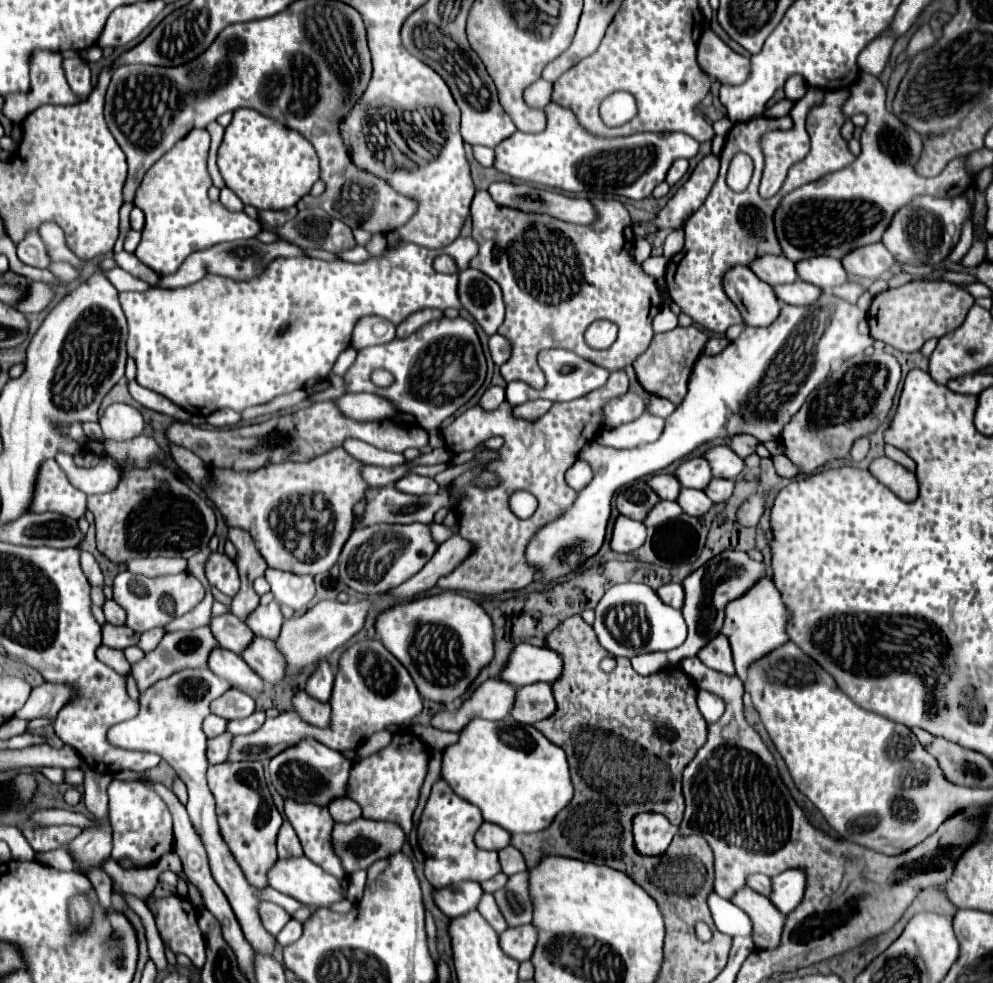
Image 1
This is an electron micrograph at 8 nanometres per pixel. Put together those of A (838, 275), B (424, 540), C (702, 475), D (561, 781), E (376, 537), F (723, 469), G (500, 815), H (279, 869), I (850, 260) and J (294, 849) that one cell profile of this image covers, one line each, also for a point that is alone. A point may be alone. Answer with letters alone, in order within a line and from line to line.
A
B E
C
D G
F
H
I
J

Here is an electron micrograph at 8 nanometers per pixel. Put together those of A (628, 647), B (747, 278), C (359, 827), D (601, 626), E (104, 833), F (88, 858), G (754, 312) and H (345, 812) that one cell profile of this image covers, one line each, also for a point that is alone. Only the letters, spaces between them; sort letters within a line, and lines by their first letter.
A D
B G
C
E F
H

